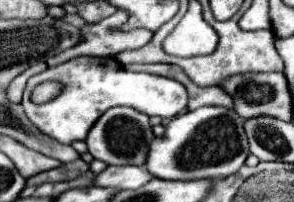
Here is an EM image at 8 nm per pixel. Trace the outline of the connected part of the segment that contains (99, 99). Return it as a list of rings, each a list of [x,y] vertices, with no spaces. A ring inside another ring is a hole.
[[[75,57],[75,59],[69,59],[61,65],[47,67],[43,73],[31,77],[26,84],[21,104],[25,108],[29,121],[39,131],[57,139],[63,145],[69,145],[73,141],[85,141],[87,131],[93,127],[93,123],[107,109],[111,109],[115,105],[133,107],[133,109],[149,115],[149,117],[159,115],[163,119],[171,119],[185,109],[187,91],[181,83],[167,79],[167,77],[125,71],[115,59]],[[45,81],[61,83],[61,93],[57,97],[53,97],[51,101],[43,103],[43,105],[35,105],[31,101],[31,91]]]

